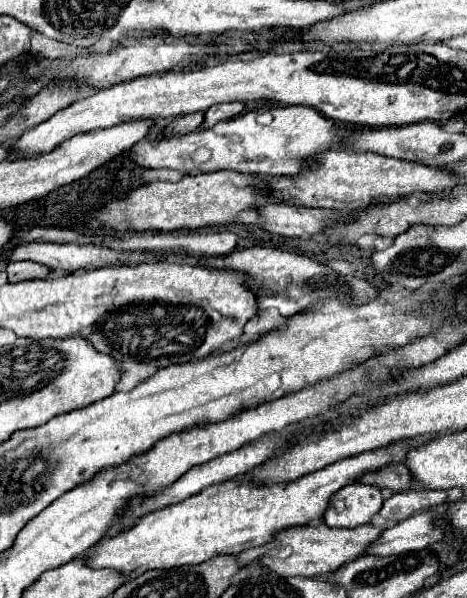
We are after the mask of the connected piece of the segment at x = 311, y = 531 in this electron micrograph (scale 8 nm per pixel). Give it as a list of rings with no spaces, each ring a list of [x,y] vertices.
[[[323,523],[317,527],[289,527],[274,536],[274,541],[279,542],[278,547],[265,553],[259,563],[281,577],[313,577],[317,573],[333,573],[341,565],[357,559],[367,549],[367,545],[379,537],[379,533],[381,529],[373,525],[363,525],[355,529],[333,529],[325,527]]]

